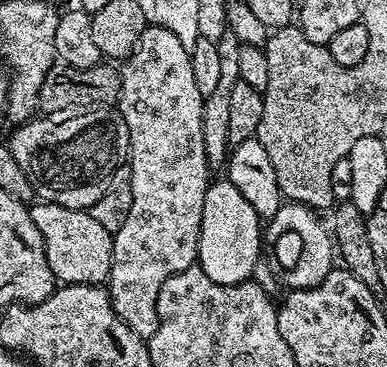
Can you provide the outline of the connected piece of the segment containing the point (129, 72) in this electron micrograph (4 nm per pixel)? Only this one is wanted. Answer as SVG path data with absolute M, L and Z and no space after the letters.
M149 23L133 53L123 61L119 72L121 74L119 112L123 123L127 123L127 131L129 132L127 164L131 171L131 211L127 214L123 227L119 227L119 231L113 234L113 262L111 263L107 288L111 303L115 307L115 315L119 315L119 319L127 327L131 327L131 331L135 331L141 337L148 339L155 335L155 331L159 327L159 311L157 310L159 287L163 287L163 283L167 283L167 279L171 275L175 275L184 269L190 269L197 261L199 227L203 219L203 199L207 195L211 184L211 176L209 177L211 166L207 159L207 151L203 145L203 103L205 99L199 95L199 87L195 84L195 74L191 72L189 51L183 47L183 43L179 43L179 39L175 39L175 35L171 35L171 31L167 31L167 27L159 27Z

